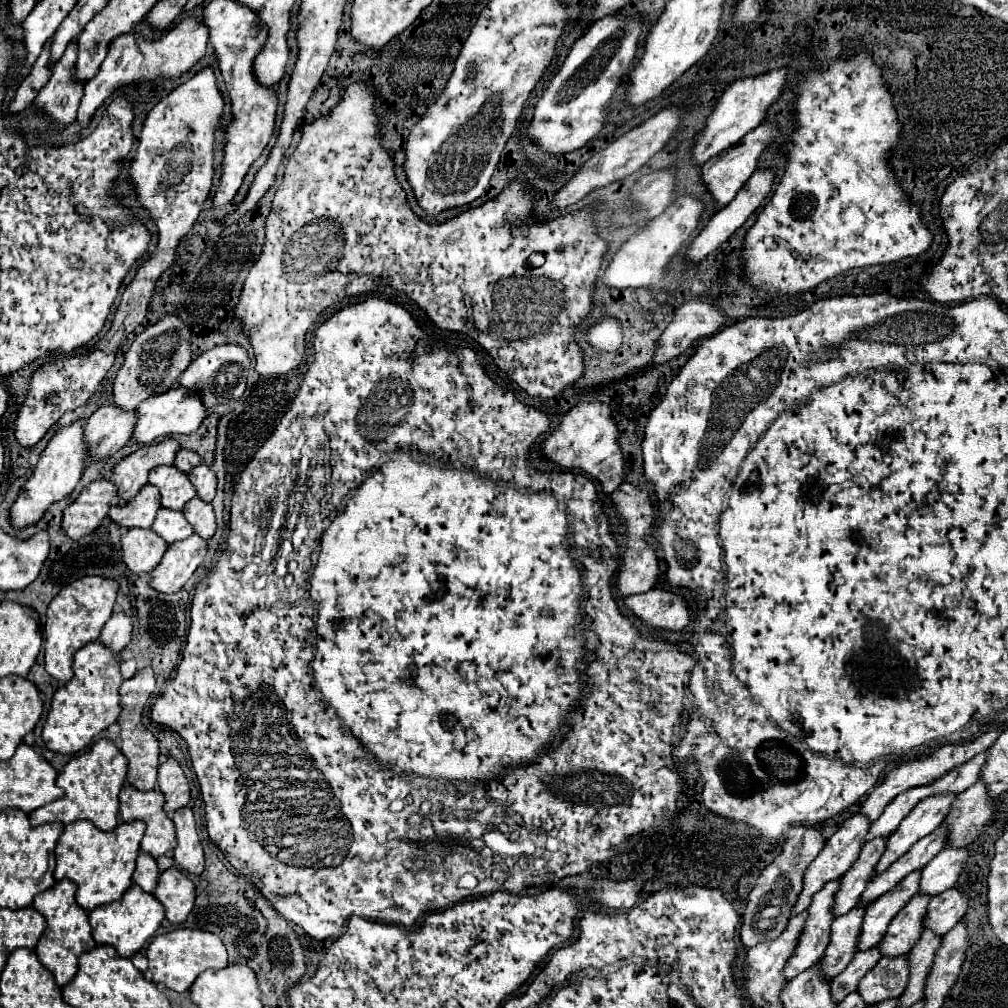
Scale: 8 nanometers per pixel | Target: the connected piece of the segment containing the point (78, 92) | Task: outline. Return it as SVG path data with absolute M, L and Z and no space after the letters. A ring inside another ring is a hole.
M76 40L70 42L64 56L54 64L52 78L38 92L36 98L36 106L42 108L48 116L52 116L60 128L76 120L76 112L84 90L84 82L74 76L74 66L78 56L76 48L78 48Z

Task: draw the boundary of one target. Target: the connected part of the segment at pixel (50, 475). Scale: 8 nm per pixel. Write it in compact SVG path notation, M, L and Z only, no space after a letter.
M76 420L72 422L68 428L60 428L52 440L48 442L46 450L40 454L40 460L34 468L34 474L28 478L28 482L22 488L22 494L16 498L10 516L12 516L12 524L16 528L22 528L26 524L34 524L38 522L44 512L48 510L48 506L56 500L66 498L80 482L84 466L88 460L88 448L84 442L84 422Z

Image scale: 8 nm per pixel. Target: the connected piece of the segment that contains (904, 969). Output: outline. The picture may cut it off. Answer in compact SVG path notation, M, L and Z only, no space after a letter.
M902 954L902 958L880 958L874 970L858 984L864 1002L872 1006L880 1000L900 996L908 984L908 964L908 954Z

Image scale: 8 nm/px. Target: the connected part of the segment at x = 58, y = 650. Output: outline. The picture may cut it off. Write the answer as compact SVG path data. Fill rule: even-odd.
M82 576L54 596L54 600L48 604L44 622L44 664L50 676L60 682L68 682L72 678L74 652L100 636L102 626L112 616L116 594L118 584L114 580L102 576Z

